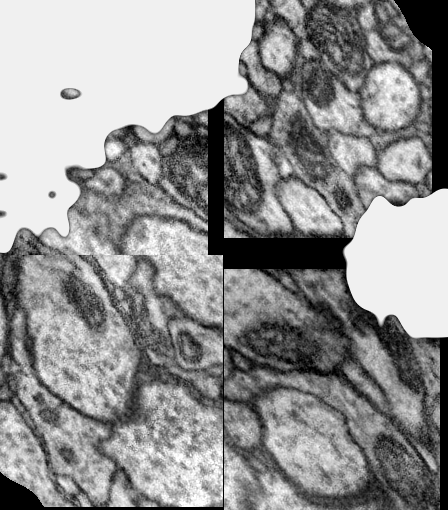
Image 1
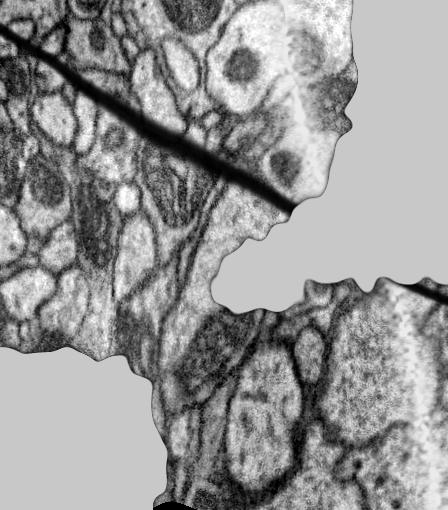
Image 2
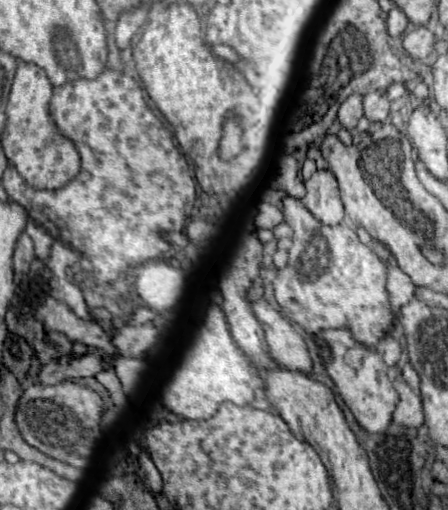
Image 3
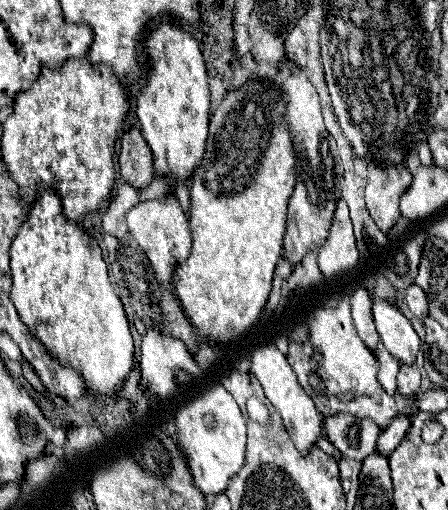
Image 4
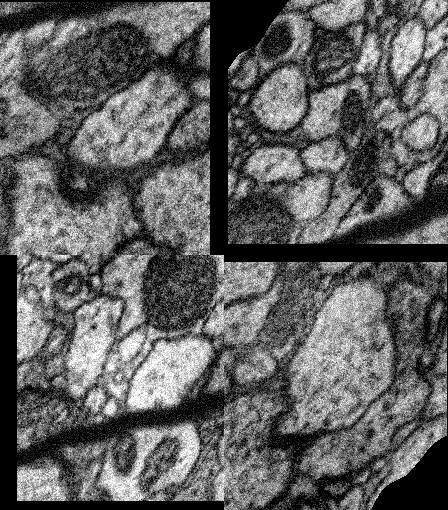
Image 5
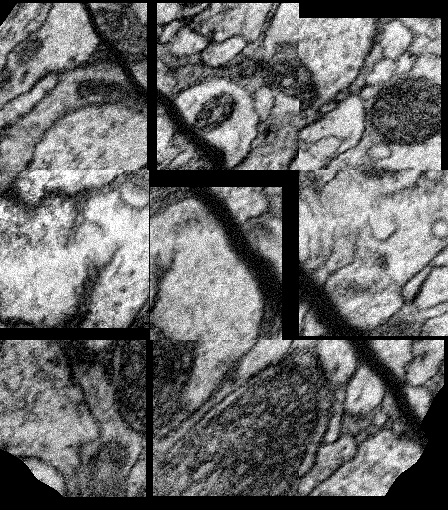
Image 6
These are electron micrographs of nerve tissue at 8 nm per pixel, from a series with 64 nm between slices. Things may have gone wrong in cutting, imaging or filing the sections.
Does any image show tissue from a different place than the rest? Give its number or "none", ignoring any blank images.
3

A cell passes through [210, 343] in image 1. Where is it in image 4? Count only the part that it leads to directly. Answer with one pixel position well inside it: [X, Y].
[160, 229]

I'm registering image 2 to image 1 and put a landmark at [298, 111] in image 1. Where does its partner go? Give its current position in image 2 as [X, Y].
[79, 188]

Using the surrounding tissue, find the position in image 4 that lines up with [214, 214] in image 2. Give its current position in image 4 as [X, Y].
[266, 295]

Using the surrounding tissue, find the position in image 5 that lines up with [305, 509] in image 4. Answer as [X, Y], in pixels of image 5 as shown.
[155, 267]

